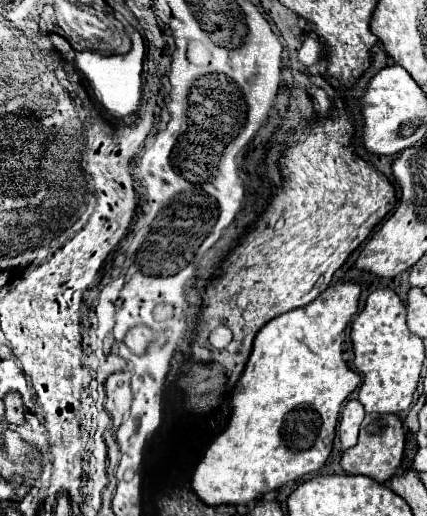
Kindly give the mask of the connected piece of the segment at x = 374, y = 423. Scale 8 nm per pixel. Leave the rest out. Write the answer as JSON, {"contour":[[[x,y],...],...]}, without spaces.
{"contour":[[[367,414],[361,424],[359,442],[343,452],[341,466],[347,474],[363,474],[377,482],[385,482],[395,474],[397,466],[401,464],[403,448],[405,448],[405,430],[397,414]]]}

